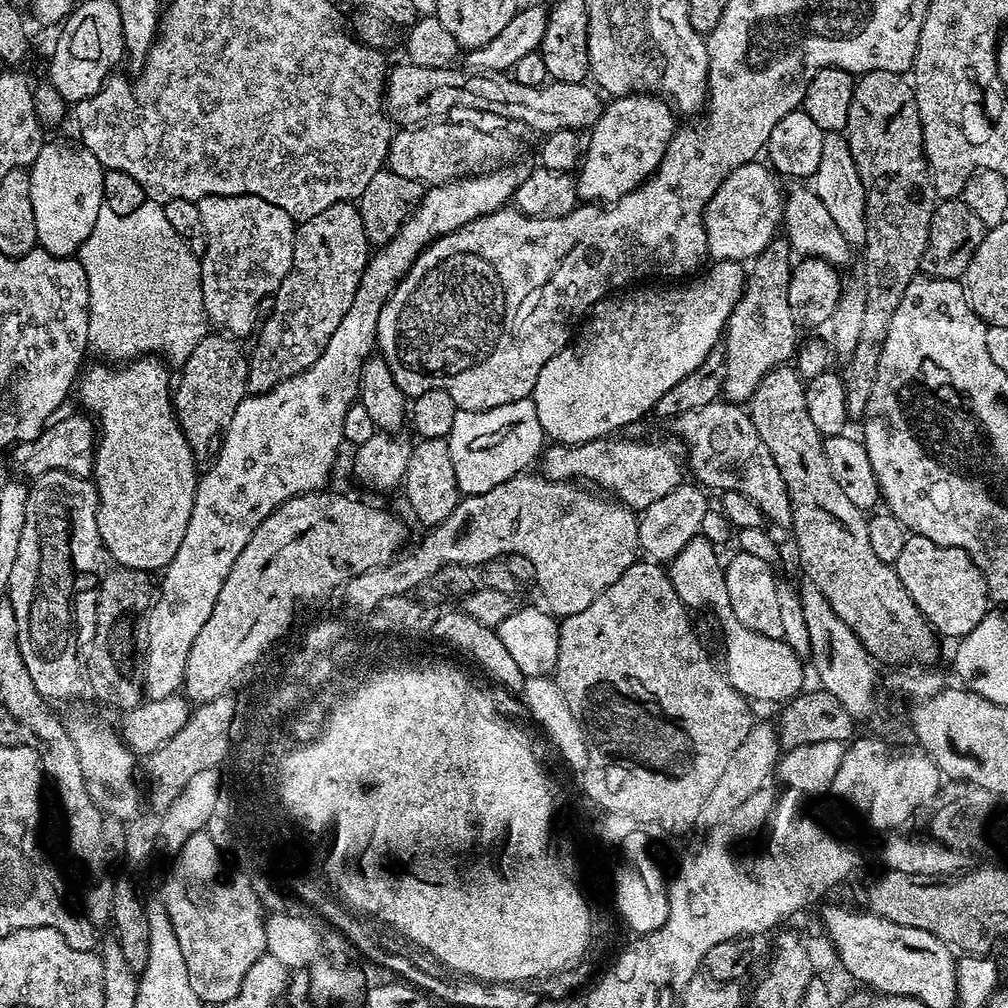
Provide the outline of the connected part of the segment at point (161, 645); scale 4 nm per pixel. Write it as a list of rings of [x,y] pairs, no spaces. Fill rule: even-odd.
[[[501,166],[452,180],[448,184],[429,187],[421,195],[420,205],[401,226],[398,234],[394,234],[394,238],[390,238],[390,242],[383,244],[377,251],[380,253],[377,256],[375,253],[363,265],[360,289],[354,294],[354,302],[350,310],[346,310],[342,322],[338,322],[338,330],[326,344],[326,350],[322,350],[318,362],[314,362],[305,372],[278,382],[269,392],[245,395],[238,410],[234,410],[234,418],[230,418],[230,426],[222,434],[219,449],[207,469],[209,472],[199,477],[194,510],[186,526],[186,538],[182,538],[178,554],[168,563],[168,567],[163,569],[164,581],[161,584],[159,581],[158,595],[153,599],[152,607],[148,609],[142,624],[142,688],[148,700],[161,700],[181,691],[186,674],[186,660],[190,658],[194,638],[198,638],[202,626],[206,626],[206,618],[210,618],[214,602],[218,602],[218,590],[222,590],[226,576],[230,574],[238,554],[242,554],[246,542],[250,542],[254,530],[258,530],[260,523],[280,504],[307,492],[319,492],[327,485],[324,483],[332,476],[332,467],[336,464],[340,444],[345,443],[343,422],[346,412],[358,400],[360,371],[364,361],[374,352],[376,323],[380,311],[384,309],[384,304],[396,285],[432,241],[439,236],[456,232],[486,214],[496,212],[513,199],[519,184],[527,178],[529,169],[512,167]]]

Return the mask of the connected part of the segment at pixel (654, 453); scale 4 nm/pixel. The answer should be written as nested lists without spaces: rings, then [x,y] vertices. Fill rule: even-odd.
[[[620,438],[591,440],[585,444],[553,443],[542,452],[543,475],[550,480],[595,486],[633,510],[648,508],[658,502],[658,498],[666,498],[666,494],[680,487],[680,475],[685,475],[686,468],[681,457],[680,460],[676,457],[674,449],[663,448],[660,444],[635,444],[632,440],[616,439]]]

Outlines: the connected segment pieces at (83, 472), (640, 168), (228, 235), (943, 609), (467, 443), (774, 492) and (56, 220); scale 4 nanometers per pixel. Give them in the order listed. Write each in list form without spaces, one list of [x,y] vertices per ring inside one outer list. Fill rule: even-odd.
[[[88,414],[64,416],[53,419],[38,438],[25,444],[17,444],[11,449],[10,464],[27,478],[35,478],[47,472],[69,472],[85,478],[93,475],[96,466],[96,442],[98,428],[93,417]],[[61,419],[61,420],[60,420]],[[16,467],[16,468],[15,468]]]
[[[633,94],[609,99],[603,105],[598,122],[590,129],[589,136],[592,137],[589,140],[587,137],[586,147],[582,152],[582,163],[575,177],[577,197],[584,202],[603,202],[610,205],[630,194],[635,188],[639,188],[658,170],[668,144],[672,141],[672,134],[678,127],[675,118],[677,119],[671,103],[658,96]]]
[[[260,196],[204,197],[198,202],[198,214],[202,214],[204,231],[204,251],[199,257],[204,314],[215,327],[216,324],[220,327],[217,329],[221,333],[229,337],[251,337],[258,324],[255,316],[260,303],[275,293],[282,278],[286,278],[292,268],[296,224],[286,210],[274,206],[274,202],[266,202]]]
[[[909,535],[902,549],[901,557],[898,558],[894,567],[898,578],[902,578],[902,586],[906,586],[910,598],[914,598],[920,613],[928,619],[928,623],[941,637],[959,638],[970,634],[970,630],[974,630],[974,626],[978,626],[984,615],[990,611],[990,597],[984,574],[978,570],[978,566],[970,558],[970,554],[966,554],[966,550],[938,546],[934,542],[930,542],[930,538]]]
[[[531,396],[481,412],[457,411],[452,433],[446,439],[450,458],[454,458],[454,478],[458,478],[458,488],[464,496],[486,494],[486,490],[494,490],[494,486],[502,486],[502,482],[531,469],[528,467],[535,460],[537,463],[546,444]]]
[[[718,399],[702,410],[679,417],[680,432],[688,447],[686,468],[693,472],[695,483],[705,489],[717,488],[717,493],[737,492],[749,496],[769,521],[784,526],[792,523],[792,502],[786,482],[770,454],[766,442],[758,434],[751,415],[741,405]]]
[[[79,143],[52,144],[40,148],[27,173],[36,243],[51,256],[75,257],[86,242],[101,208],[105,207],[103,180],[106,170],[94,154]]]

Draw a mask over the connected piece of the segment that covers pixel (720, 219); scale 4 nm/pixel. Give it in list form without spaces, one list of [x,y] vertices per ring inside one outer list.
[[[753,162],[738,166],[738,170],[728,175],[722,186],[718,186],[714,198],[710,198],[704,207],[708,256],[713,261],[751,261],[762,250],[766,250],[771,240],[777,239],[778,229],[784,219],[785,193],[780,192],[781,181],[774,175],[773,169],[761,164]]]

